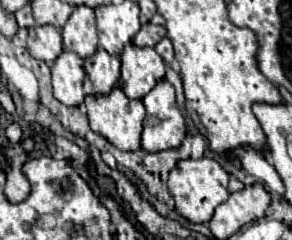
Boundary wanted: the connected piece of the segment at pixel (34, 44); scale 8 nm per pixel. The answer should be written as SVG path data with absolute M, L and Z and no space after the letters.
M52 24L28 28L28 52L46 64L52 64L62 52L60 30Z

